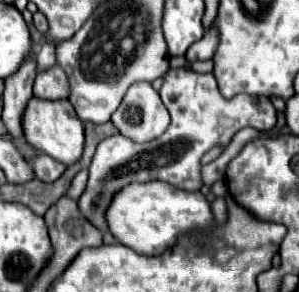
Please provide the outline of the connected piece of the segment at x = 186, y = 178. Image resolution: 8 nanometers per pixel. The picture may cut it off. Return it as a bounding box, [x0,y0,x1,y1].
[80,68,276,232]

